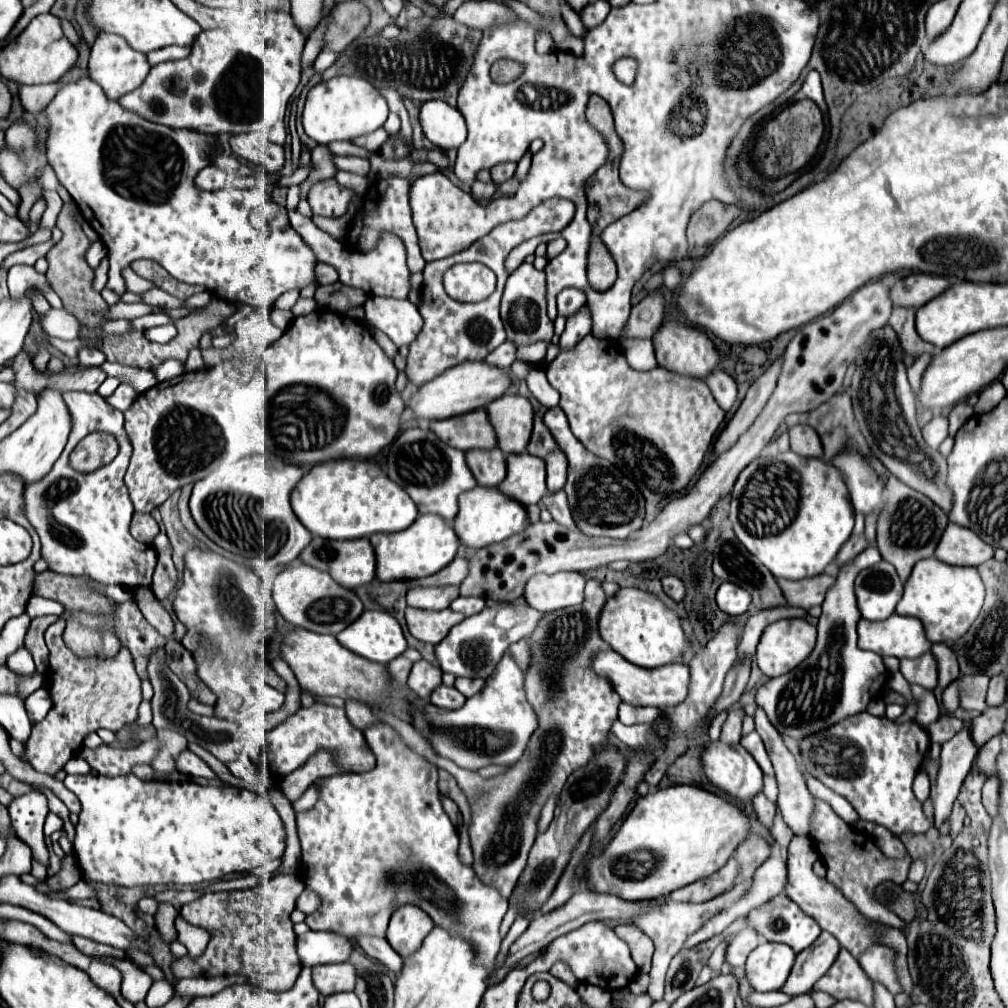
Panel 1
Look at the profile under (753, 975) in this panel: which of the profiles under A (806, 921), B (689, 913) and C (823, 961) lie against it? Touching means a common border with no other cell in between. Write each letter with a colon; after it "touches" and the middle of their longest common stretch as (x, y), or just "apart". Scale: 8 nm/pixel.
A: touches (782, 943)
B: apart
C: touches (790, 973)

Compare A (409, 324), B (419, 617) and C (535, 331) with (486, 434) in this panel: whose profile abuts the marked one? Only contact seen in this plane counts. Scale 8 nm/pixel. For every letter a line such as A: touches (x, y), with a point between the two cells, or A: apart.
A: apart
B: apart
C: apart

